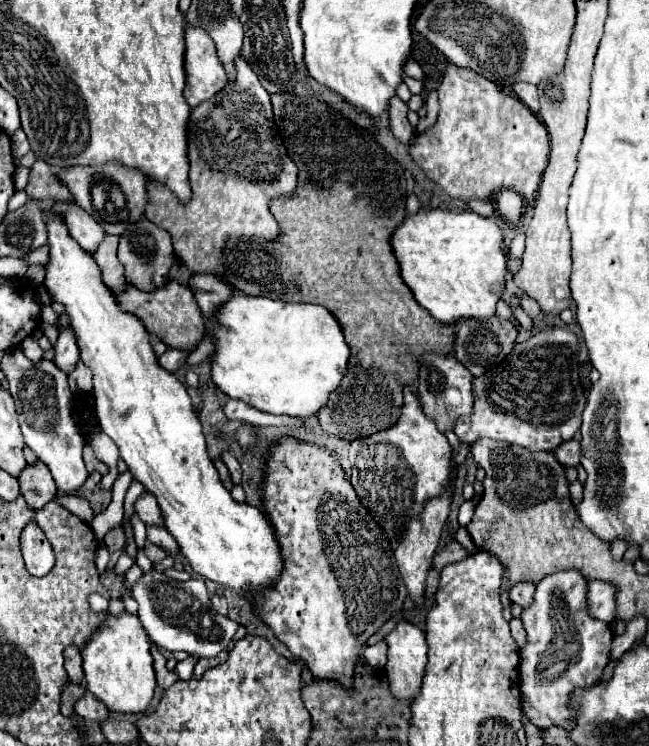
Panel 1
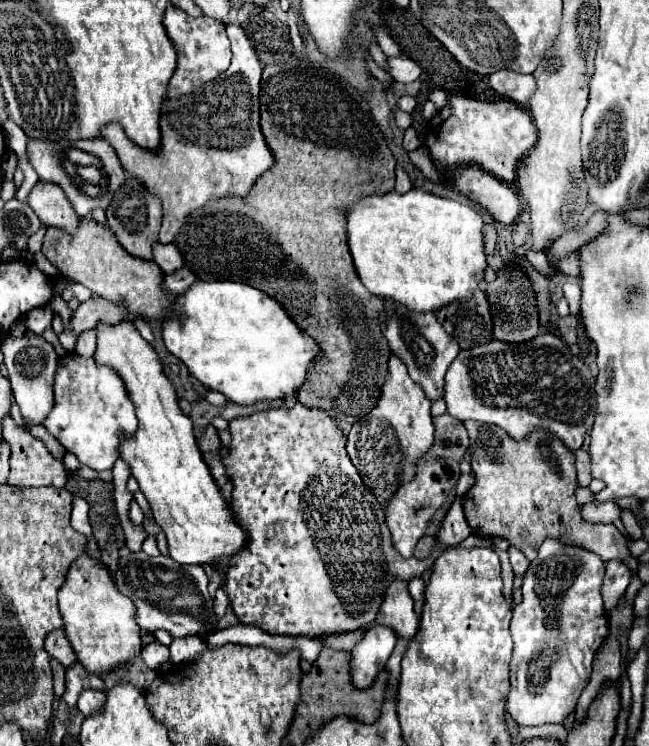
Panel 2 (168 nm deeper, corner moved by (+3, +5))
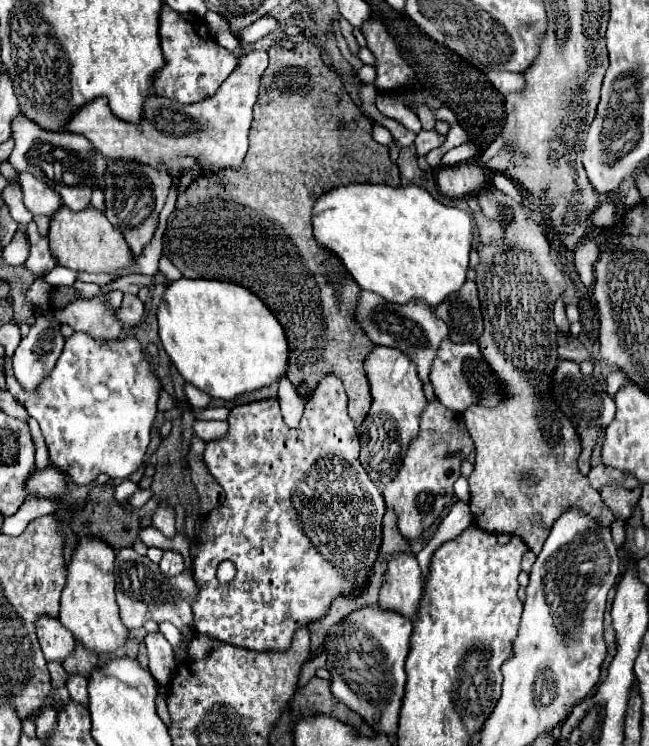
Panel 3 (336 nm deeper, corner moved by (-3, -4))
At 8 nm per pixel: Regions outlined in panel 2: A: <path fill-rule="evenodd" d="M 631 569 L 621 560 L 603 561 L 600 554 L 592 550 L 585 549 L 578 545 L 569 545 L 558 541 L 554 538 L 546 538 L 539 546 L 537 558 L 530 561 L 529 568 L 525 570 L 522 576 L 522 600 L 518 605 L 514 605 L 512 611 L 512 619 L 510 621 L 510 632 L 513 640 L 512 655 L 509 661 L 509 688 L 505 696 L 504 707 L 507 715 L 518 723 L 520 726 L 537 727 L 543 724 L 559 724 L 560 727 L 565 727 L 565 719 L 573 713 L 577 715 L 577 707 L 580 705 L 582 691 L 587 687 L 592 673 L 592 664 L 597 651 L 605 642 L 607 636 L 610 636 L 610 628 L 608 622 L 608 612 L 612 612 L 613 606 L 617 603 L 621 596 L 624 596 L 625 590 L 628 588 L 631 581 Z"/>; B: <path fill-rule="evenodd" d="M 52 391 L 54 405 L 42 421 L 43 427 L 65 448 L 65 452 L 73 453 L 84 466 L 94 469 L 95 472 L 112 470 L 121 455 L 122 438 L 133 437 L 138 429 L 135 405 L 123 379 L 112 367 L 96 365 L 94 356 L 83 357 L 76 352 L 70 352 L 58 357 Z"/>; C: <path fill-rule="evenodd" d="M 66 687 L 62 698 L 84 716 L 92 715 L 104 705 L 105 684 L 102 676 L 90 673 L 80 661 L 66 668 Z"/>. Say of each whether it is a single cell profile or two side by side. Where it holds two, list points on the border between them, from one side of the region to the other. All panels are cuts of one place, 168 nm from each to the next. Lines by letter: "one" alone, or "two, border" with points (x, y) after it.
A: two, border (606, 562), (600, 592), (603, 606), (607, 612)
B: one
C: two, border (103, 690), (94, 687), (84, 688), (76, 699), (76, 707)

